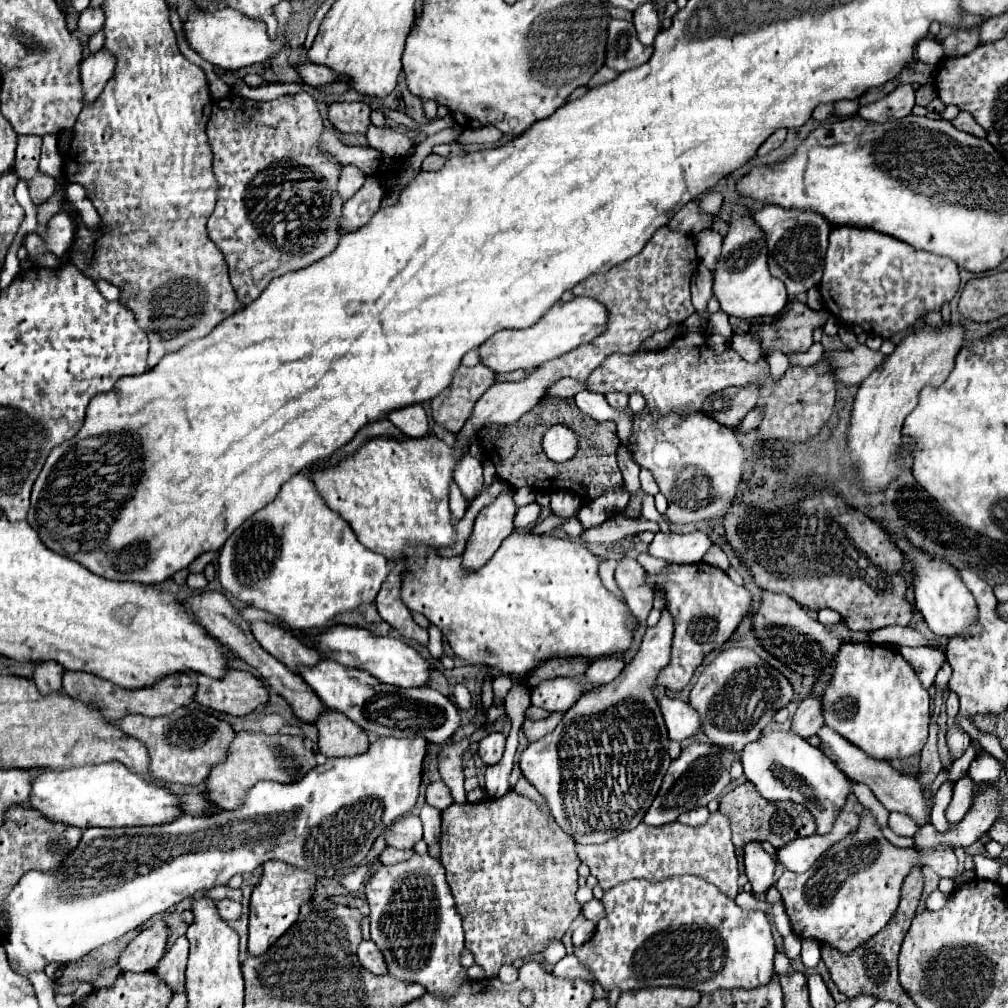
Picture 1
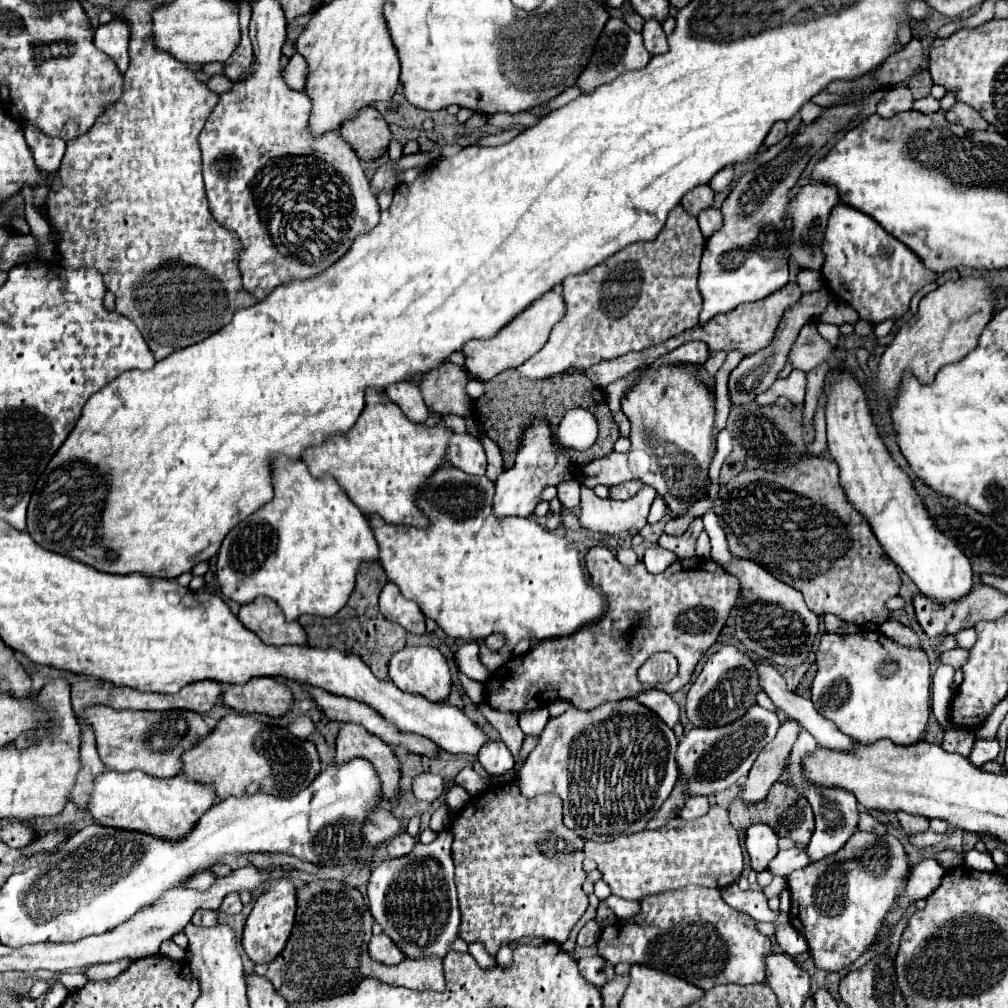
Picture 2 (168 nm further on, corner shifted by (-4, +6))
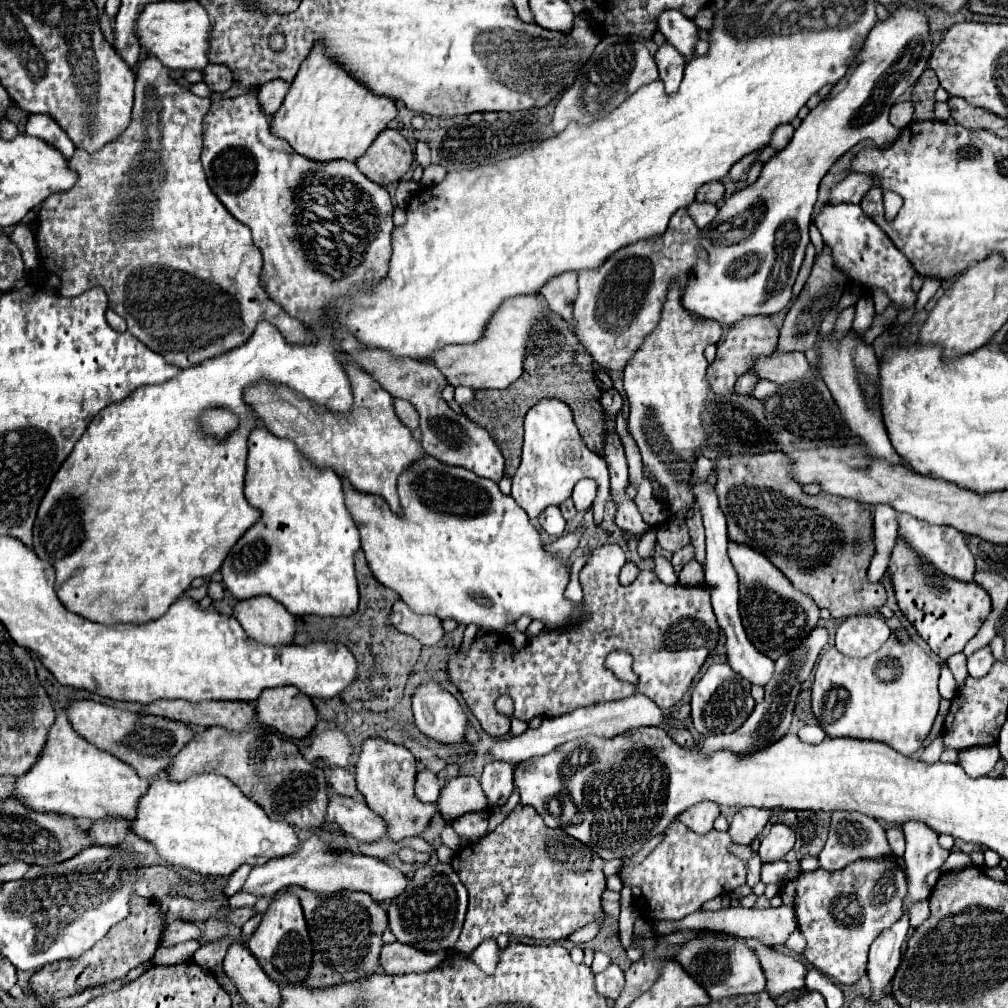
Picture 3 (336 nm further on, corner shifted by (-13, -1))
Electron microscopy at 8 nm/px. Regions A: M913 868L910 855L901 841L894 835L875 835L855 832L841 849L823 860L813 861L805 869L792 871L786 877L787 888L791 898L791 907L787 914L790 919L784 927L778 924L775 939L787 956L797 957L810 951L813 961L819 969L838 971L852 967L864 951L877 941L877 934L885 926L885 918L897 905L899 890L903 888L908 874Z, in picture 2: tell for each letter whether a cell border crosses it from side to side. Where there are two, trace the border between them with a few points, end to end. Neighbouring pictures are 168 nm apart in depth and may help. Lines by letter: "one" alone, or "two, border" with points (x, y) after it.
A: two, border (787, 921), (803, 937), (809, 949)

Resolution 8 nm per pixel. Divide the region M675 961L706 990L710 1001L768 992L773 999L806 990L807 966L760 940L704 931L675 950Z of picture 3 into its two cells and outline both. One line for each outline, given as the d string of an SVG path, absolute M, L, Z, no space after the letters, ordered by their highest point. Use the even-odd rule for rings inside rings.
M704 931L703 935L690 938L685 945L675 950L675 961L706 990L710 1001L766 991L765 975L756 953L742 937Z
M746 939L746 944L756 953L761 969L765 975L766 992L768 992L773 999L777 999L782 994L787 996L796 994L798 991L806 990L808 971L807 966L805 966L803 962L796 960L793 956L790 956L789 953L778 951L776 948L771 948L766 944L762 944L760 940Z

